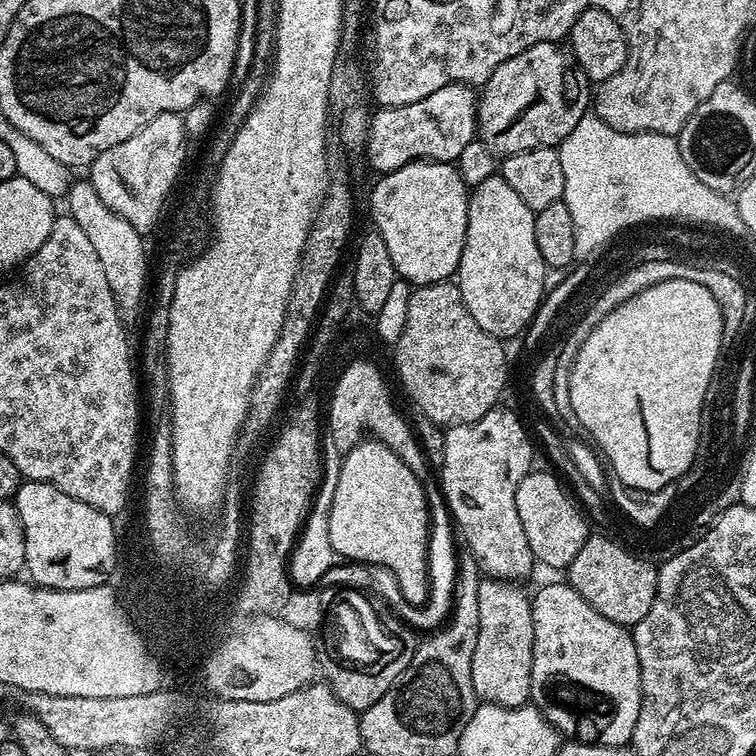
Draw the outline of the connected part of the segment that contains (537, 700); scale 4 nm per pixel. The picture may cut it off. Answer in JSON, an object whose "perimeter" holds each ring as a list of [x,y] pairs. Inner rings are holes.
{"perimeter":[[[567,582],[561,584],[544,584],[537,590],[536,596],[531,597],[532,617],[534,618],[534,662],[532,663],[532,695],[531,703],[541,712],[544,717],[552,723],[552,727],[560,733],[561,737],[571,738],[573,741],[581,744],[601,744],[602,746],[614,746],[623,748],[631,741],[634,734],[634,726],[638,722],[640,713],[640,703],[642,702],[642,686],[640,685],[640,667],[638,666],[638,650],[632,641],[632,633],[623,624],[610,622],[578,590],[574,590],[572,585]]]}

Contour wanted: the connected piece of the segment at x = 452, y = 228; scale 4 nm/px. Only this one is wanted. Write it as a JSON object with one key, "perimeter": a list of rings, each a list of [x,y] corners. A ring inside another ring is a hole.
{"perimeter":[[[414,160],[411,164],[402,166],[393,172],[385,172],[379,177],[380,180],[372,188],[372,220],[375,231],[379,232],[382,242],[386,242],[386,250],[390,250],[390,262],[394,262],[394,270],[397,277],[408,281],[413,286],[421,284],[436,284],[439,280],[448,280],[460,267],[460,255],[466,238],[466,222],[468,221],[468,197],[470,189],[462,182],[462,178],[456,173],[455,167],[448,162],[437,162],[434,160]]]}

